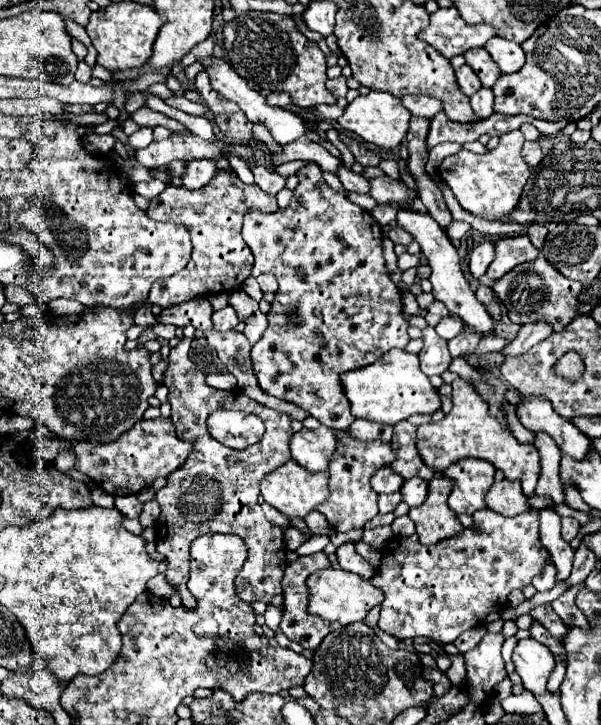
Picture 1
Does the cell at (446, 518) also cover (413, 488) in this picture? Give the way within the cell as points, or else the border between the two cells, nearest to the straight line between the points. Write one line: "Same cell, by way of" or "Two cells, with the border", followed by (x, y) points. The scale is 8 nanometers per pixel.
Two cells, with the border (411, 508), (417, 507), (418, 505), (423, 505), (426, 502), (429, 491), (429, 482)

